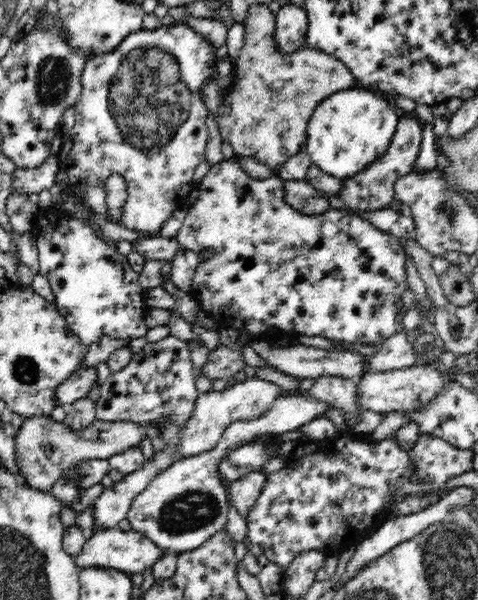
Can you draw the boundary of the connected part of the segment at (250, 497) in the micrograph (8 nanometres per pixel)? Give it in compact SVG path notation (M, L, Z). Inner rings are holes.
M256 471L242 475L236 481L227 482L229 501L236 507L240 515L247 517L250 508L261 494L265 479L264 473Z

